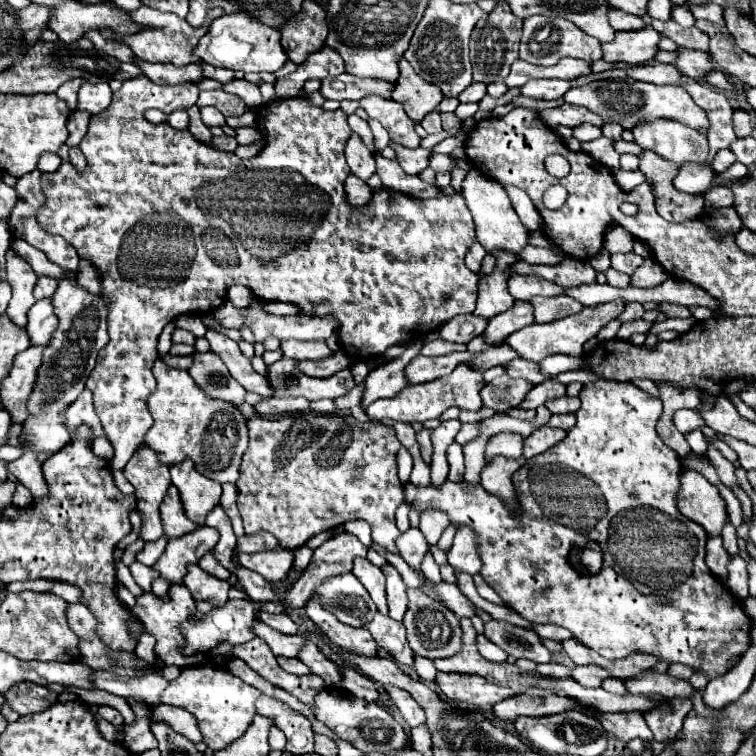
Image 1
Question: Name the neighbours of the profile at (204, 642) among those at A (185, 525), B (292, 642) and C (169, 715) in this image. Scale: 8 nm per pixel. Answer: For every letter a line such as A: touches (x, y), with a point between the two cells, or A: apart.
A: apart
B: touches (252, 629)
C: apart

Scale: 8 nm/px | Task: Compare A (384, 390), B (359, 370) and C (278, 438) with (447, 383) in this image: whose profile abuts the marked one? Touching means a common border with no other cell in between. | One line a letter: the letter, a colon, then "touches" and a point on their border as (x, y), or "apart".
A: touches (385, 397)
B: apart
C: touches (380, 421)

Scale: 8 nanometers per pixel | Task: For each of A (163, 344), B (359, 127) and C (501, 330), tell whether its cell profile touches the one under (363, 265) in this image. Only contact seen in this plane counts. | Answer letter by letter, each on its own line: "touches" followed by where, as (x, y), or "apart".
A: touches (158, 337)
B: touches (348, 124)
C: apart

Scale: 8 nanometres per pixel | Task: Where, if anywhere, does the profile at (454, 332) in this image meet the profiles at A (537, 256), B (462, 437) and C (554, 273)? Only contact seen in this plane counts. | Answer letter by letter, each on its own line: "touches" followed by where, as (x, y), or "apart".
A: apart
B: apart
C: apart

